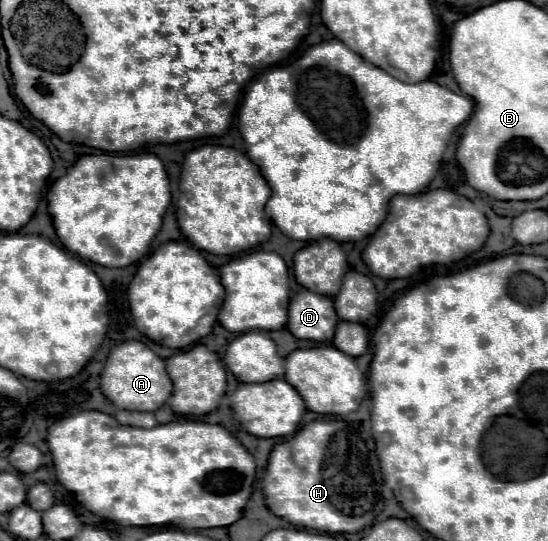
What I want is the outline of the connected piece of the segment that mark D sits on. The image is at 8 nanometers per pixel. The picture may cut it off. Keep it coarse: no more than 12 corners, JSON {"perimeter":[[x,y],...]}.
{"perimeter":[[303,289],[291,299],[287,329],[331,341],[333,299]]}

